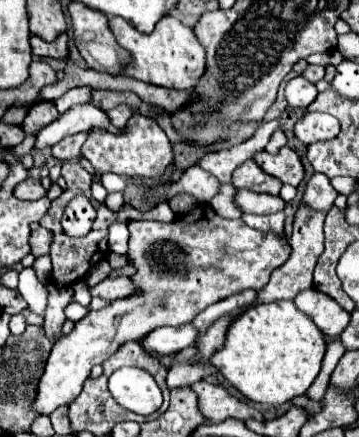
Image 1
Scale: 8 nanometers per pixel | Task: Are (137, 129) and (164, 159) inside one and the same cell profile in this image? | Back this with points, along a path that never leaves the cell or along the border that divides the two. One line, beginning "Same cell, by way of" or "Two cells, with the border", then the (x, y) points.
Same cell, by way of (153, 156)

